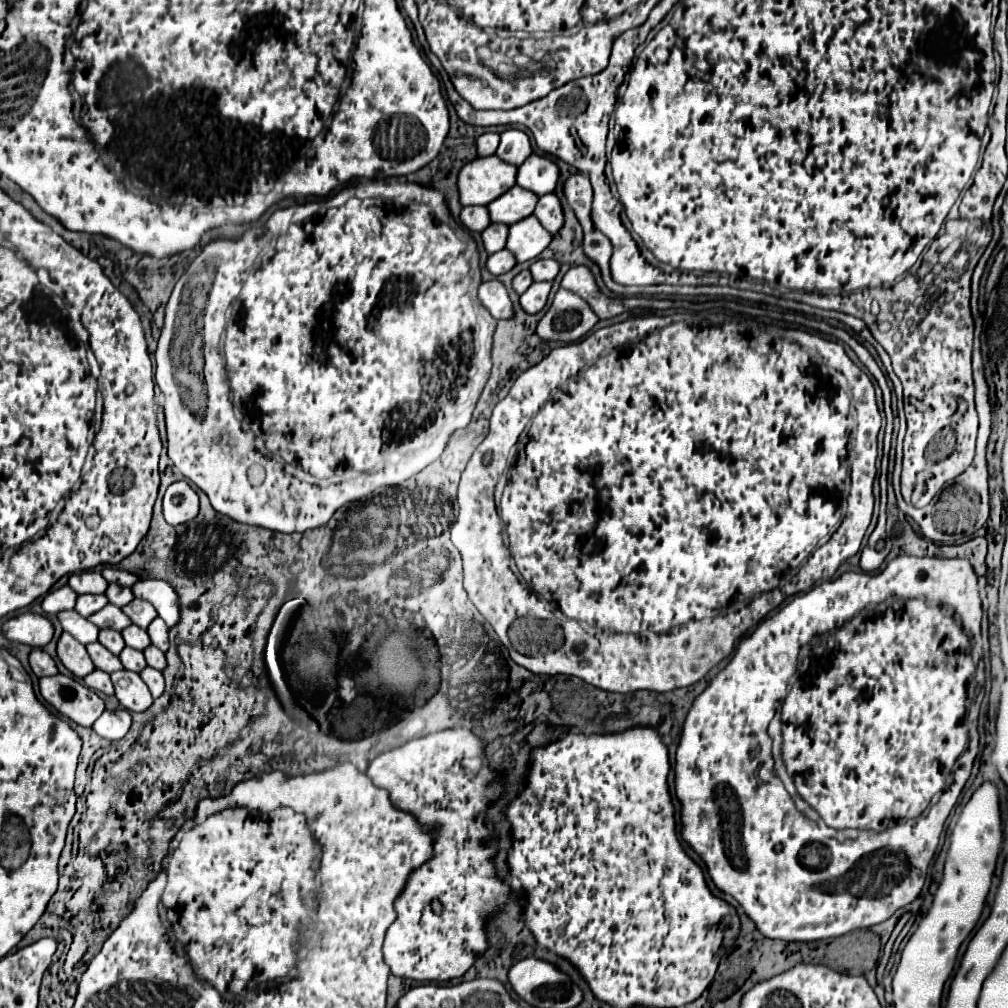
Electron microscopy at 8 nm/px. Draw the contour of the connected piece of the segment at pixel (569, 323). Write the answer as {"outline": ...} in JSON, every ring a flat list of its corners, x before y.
{"outline":[[560,288,552,306,538,322,538,336,544,340,574,342,588,334,598,320,594,310,588,308,588,302,570,290]]}

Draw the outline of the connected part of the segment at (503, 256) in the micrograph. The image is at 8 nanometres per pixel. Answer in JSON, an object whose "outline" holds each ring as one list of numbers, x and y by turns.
{"outline":[[504,248,504,250,496,252,496,254,492,254,492,256,488,258,486,266,488,266,488,270,490,270,492,274,500,276,500,274,506,274,508,270,512,270,512,268,516,266,516,258,512,258,512,252,508,252,508,250]]}

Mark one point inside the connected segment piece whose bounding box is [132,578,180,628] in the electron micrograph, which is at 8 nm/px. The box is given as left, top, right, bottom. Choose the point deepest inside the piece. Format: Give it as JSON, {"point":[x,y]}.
{"point":[160,594]}

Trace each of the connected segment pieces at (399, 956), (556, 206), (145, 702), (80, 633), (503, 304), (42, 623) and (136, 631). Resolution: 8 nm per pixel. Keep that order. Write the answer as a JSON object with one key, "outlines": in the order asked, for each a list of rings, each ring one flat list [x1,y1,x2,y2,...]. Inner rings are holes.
{"outlines":[[[448,728,410,740,404,746,376,756,366,770,376,786,390,792,394,806,414,814,422,824,440,824,434,838,434,858,410,874,404,892,396,900,398,918,386,932,384,962,398,978,410,978,416,982,444,982,466,974,474,960,490,946,486,928,488,918,502,910,512,892,512,886,498,876,492,864,496,848,488,846,488,840,494,838,494,828,486,824,484,814,488,806,502,796,504,782,500,772,490,768,484,750,486,742,480,736,462,728]],[[546,194,538,200,538,206,534,210,534,216,538,216,538,220,542,222,542,226,556,234,562,226,564,226,564,212,562,212,562,204,560,198,556,194]],[[128,670,114,672,112,682,116,688,116,698,130,712,144,712,154,702,148,686,136,672,128,672]],[[64,610,58,614,58,620,62,624,62,628,72,634,78,642,82,644,90,644,98,640,98,632,100,628,96,624,92,624,90,620,86,620,84,616,80,616,76,610]],[[490,280,480,286,478,298,490,310,490,314,498,320,514,318,514,306,508,296,508,288,500,280]],[[22,612,14,618,10,618,4,626,4,636,14,642,22,642,34,648,46,646,54,636,54,626,48,618,34,614,34,612]],[[134,624,128,626,126,630,122,630,122,636,126,640,126,646,136,648,136,650,144,650,144,648,148,648,152,644,148,632,142,630,142,628,138,628,138,626,134,626]]]}

